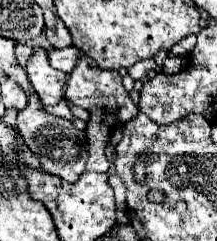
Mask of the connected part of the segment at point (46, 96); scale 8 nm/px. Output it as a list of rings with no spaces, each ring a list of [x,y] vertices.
[[[35,47],[31,59],[25,65],[31,85],[43,103],[59,103],[63,99],[63,87],[67,83],[67,75],[53,69],[47,61],[47,49]]]

